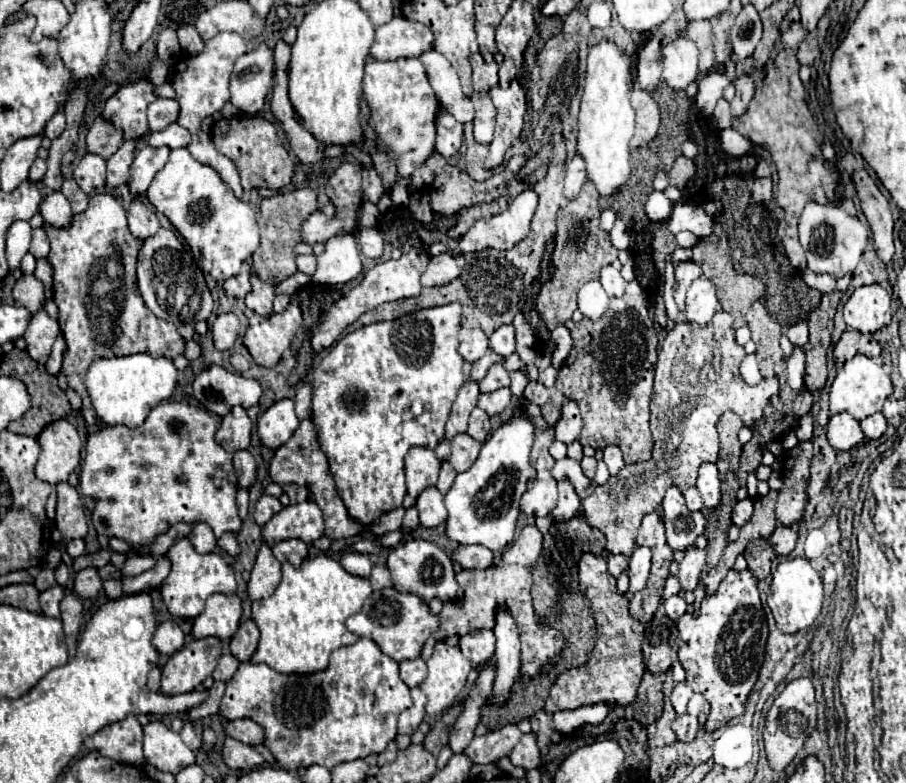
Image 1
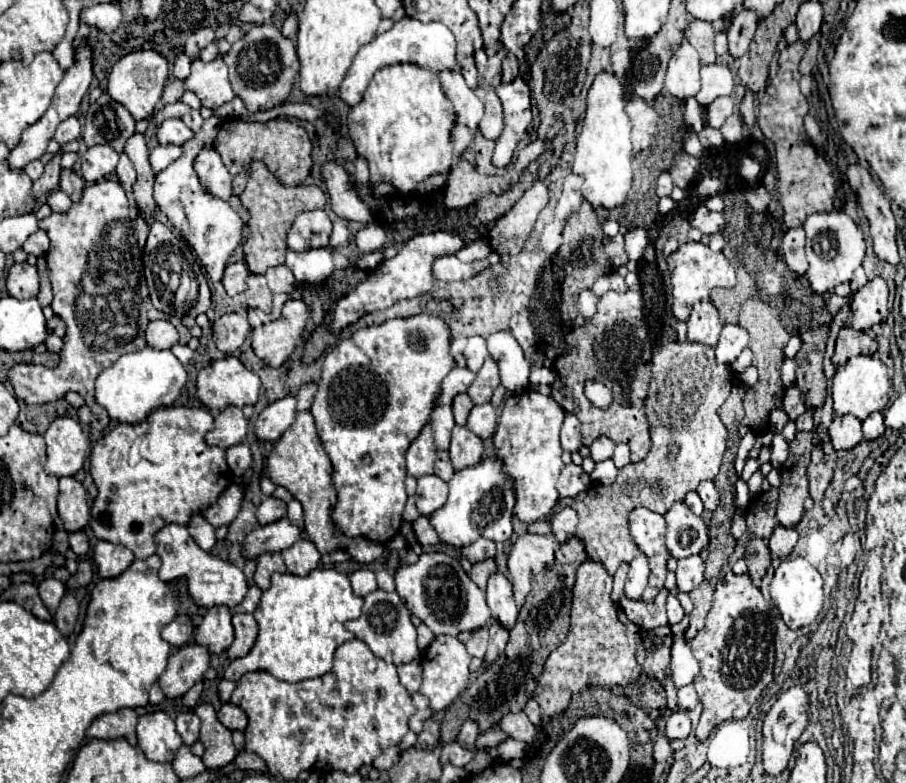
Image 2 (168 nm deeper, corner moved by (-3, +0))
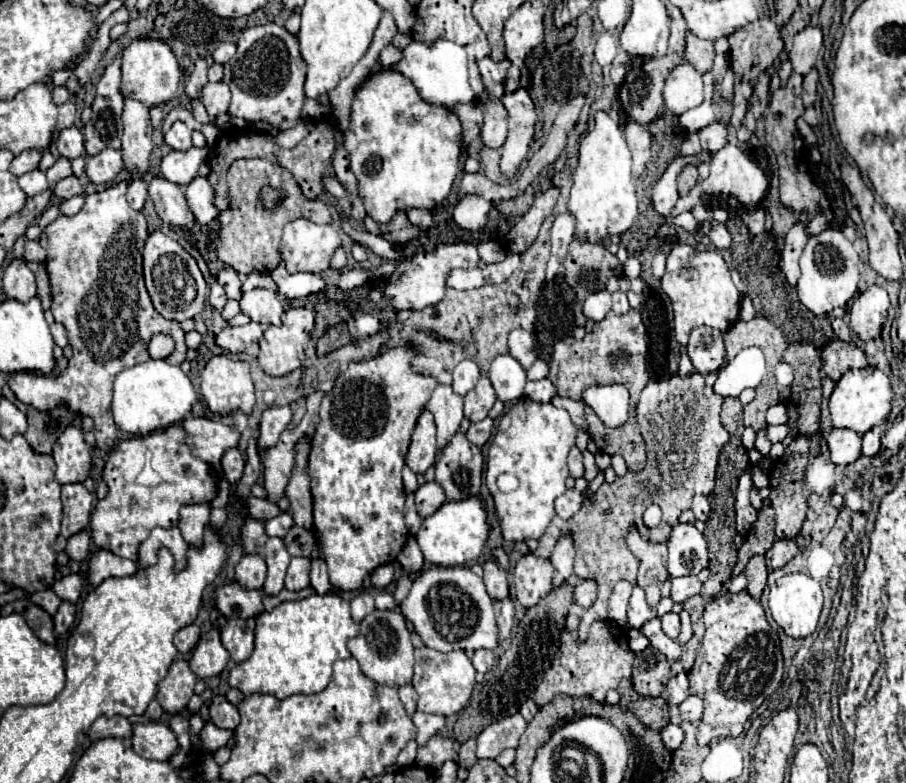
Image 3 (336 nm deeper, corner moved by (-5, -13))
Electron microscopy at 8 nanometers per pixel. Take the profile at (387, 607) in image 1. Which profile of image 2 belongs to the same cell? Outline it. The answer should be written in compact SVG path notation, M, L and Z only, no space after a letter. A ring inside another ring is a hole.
M378 589L374 593L370 593L368 597L364 597L362 615L354 621L348 621L346 629L352 631L356 635L356 639L364 641L376 657L380 657L388 663L402 665L402 663L410 663L412 659L416 659L420 655L420 651L416 647L416 627L412 625L410 611L402 603L398 593L386 593L386 591Z

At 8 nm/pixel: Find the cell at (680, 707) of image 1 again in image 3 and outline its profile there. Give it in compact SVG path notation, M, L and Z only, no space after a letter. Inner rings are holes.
M688 696L680 704L680 716L686 722L698 722L702 718L702 700L698 696Z

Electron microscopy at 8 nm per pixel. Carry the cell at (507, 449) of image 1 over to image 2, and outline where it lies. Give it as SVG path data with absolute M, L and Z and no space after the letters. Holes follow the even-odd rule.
M486 459L474 467L456 471L448 481L450 495L444 507L436 509L428 521L438 533L440 541L452 547L466 547L478 537L492 541L506 541L512 535L512 507L514 507L514 489L512 479L502 473L502 463L498 459Z

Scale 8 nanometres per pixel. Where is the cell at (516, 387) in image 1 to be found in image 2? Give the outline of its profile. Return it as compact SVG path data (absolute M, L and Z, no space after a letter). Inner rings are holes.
M500 331L488 337L488 353L496 361L500 369L500 383L508 391L524 391L530 381L530 363L526 361L518 341L510 335L510 331Z

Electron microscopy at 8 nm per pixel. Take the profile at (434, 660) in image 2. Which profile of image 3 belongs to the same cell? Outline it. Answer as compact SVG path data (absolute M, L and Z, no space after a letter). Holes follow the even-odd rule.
M416 648L416 666L412 686L420 694L420 710L436 716L452 716L460 712L468 702L476 684L476 670L464 650L442 654L432 648Z

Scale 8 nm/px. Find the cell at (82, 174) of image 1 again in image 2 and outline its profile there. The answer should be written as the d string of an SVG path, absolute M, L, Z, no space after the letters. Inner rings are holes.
M96 145L86 149L82 155L82 177L88 183L96 183L102 177L108 177L114 173L118 163L118 153L108 145Z

